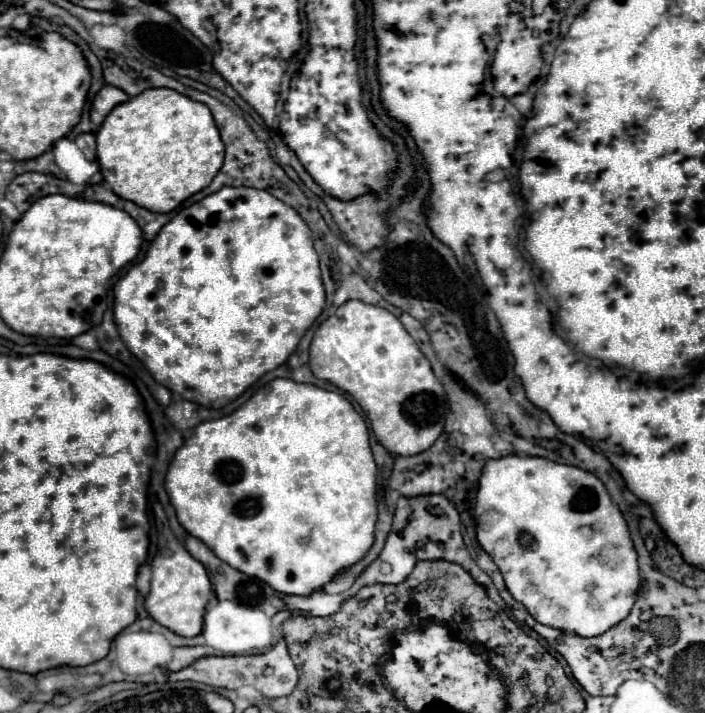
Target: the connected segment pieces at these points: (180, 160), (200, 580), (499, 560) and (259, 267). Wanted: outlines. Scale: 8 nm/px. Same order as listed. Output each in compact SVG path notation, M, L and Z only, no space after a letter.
M149 88L125 104L119 104L97 132L97 160L109 188L117 196L149 208L151 212L171 212L183 200L203 190L223 166L223 154L225 146L213 122L211 110L171 88Z
M163 524L159 528L157 554L151 562L151 566L153 566L151 592L145 598L145 610L149 612L149 616L179 636L201 634L205 606L211 598L211 582L209 582L209 576L203 568L203 564L193 560L193 556L189 556L189 552L185 552L183 544L179 544L173 538L173 532L169 532L167 524Z
M509 454L489 460L479 478L475 522L477 540L503 572L507 590L537 622L587 638L629 616L641 582L637 552L623 514L595 474L535 456Z
M225 186L219 192L205 196L201 202L195 202L189 208L183 208L169 224L165 224L165 228L161 228L161 232L149 246L145 258L139 264L133 264L131 270L115 284L113 294L115 294L115 306L113 306L115 324L125 346L147 366L147 370L153 374L153 378L159 384L179 394L181 398L197 402L205 408L221 408L233 402L265 372L275 370L277 366L285 364L285 360L297 348L301 336L307 332L307 328L315 322L315 318L323 312L323 306L325 306L325 288L321 282L319 258L313 248L309 226L291 206L277 200L267 190L245 188L245 186L241 188Z

